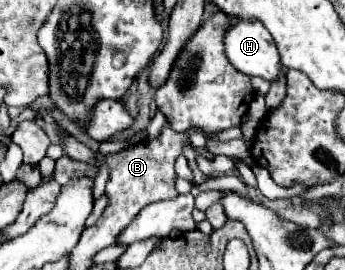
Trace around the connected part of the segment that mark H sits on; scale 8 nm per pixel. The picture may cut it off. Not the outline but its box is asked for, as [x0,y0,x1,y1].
[224,19,282,81]

